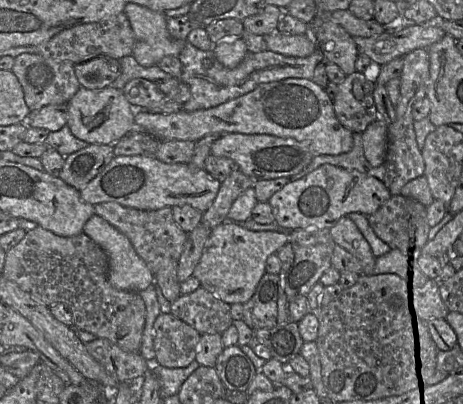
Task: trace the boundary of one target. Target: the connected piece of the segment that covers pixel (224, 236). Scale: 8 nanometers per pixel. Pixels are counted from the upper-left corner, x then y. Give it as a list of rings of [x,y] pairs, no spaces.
[[[225,221],[212,229],[201,259],[193,271],[200,286],[229,305],[246,303],[266,273],[266,261],[271,254],[288,243],[288,235],[275,231],[251,231]]]

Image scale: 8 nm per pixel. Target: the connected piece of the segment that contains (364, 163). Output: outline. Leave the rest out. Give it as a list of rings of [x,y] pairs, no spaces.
[[[356,132],[353,134],[353,137],[353,147],[349,152],[338,155],[314,156],[311,162],[304,169],[302,169],[298,174],[290,176],[290,182],[301,179],[323,164],[331,164],[347,170],[355,170],[356,167],[359,169],[360,173],[376,177],[383,181],[386,174],[384,164],[378,167],[373,167],[364,155],[362,133]]]

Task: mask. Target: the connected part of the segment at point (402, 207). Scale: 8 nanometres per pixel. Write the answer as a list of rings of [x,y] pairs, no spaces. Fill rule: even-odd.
[[[392,195],[367,218],[375,234],[391,249],[405,250],[424,244],[432,228],[427,221],[427,207],[402,195]]]

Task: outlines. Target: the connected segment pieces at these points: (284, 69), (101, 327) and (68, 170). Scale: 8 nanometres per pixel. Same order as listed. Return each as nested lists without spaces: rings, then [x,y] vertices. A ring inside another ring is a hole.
[[[186,42],[178,58],[182,63],[180,81],[185,82],[191,92],[191,98],[183,105],[183,110],[186,112],[218,106],[252,91],[260,84],[288,78],[312,80],[316,66],[319,63],[325,64],[327,62],[319,48],[307,57],[289,57],[265,50],[256,54],[248,52],[247,56],[237,67],[228,69],[217,60],[213,50],[200,50],[188,42]]]
[[[37,226],[6,252],[2,275],[48,307],[56,303],[66,303],[72,310],[74,326],[81,331],[105,338],[124,351],[140,352],[146,318],[145,302],[138,292],[119,290],[112,286],[108,280],[108,272],[107,253],[88,235],[81,233],[63,237]]]
[[[89,144],[65,157],[59,178],[78,191],[115,157],[113,145]]]

